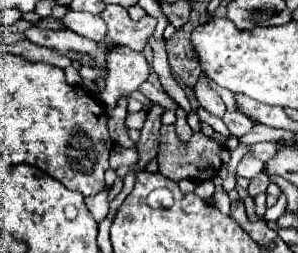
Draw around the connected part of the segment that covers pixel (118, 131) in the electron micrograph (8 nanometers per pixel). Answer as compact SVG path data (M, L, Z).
M120 98L118 100L118 104L116 104L116 108L114 110L108 110L106 114L108 114L108 130L110 130L110 136L112 136L112 140L116 142L116 144L120 144L120 146L124 146L124 148L130 148L130 146L134 146L134 142L128 138L128 130L126 130L126 126L124 126L124 118L126 118L126 102L128 98Z

